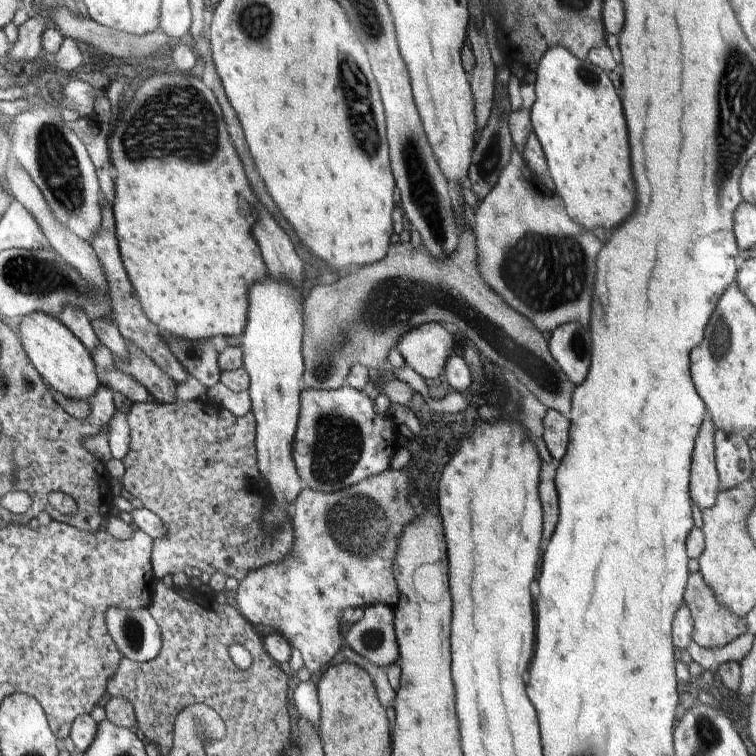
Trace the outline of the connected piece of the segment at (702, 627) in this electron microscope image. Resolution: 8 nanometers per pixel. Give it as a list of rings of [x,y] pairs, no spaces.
[[[699,572],[689,574],[687,578],[687,586],[685,586],[685,594],[683,594],[683,602],[691,612],[691,620],[693,620],[693,632],[691,632],[691,642],[695,642],[697,646],[705,648],[705,650],[715,650],[715,648],[723,648],[727,646],[731,640],[735,640],[737,636],[747,632],[745,626],[745,618],[737,618],[733,616],[729,610],[725,610],[721,604],[717,604],[715,594],[711,592],[711,588],[705,584],[705,580],[701,578]]]

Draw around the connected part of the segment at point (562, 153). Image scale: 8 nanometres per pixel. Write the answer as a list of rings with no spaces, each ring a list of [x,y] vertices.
[[[553,46],[545,50],[535,68],[535,102],[529,108],[533,134],[537,136],[545,160],[547,160],[547,178],[555,184],[555,194],[561,196],[567,216],[585,230],[595,228],[613,228],[629,212],[633,212],[635,188],[629,172],[629,148],[625,120],[621,114],[621,98],[607,78],[607,72],[591,64],[587,58],[579,60],[569,50]]]

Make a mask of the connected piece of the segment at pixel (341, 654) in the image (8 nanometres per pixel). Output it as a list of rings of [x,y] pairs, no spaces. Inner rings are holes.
[[[343,644],[343,646],[339,648],[339,652],[337,652],[337,660],[343,662],[343,658],[345,658],[345,664],[355,664],[357,668],[361,668],[361,670],[369,676],[369,680],[373,682],[375,694],[377,694],[377,702],[379,702],[383,708],[389,708],[389,706],[393,704],[393,700],[395,700],[395,692],[389,688],[383,668],[377,668],[377,666],[373,666],[371,662],[367,662],[365,658],[357,656],[357,654],[355,654],[349,646],[345,646],[345,644]]]

